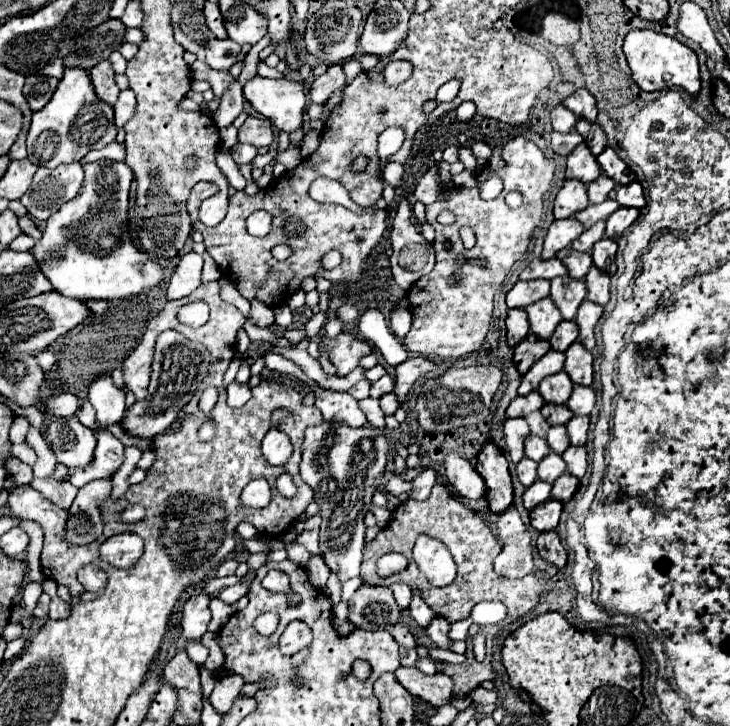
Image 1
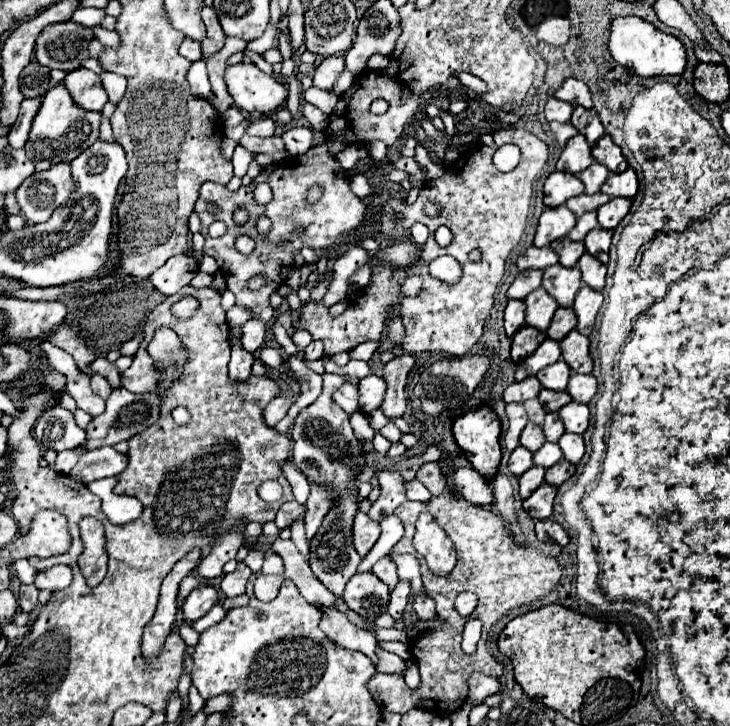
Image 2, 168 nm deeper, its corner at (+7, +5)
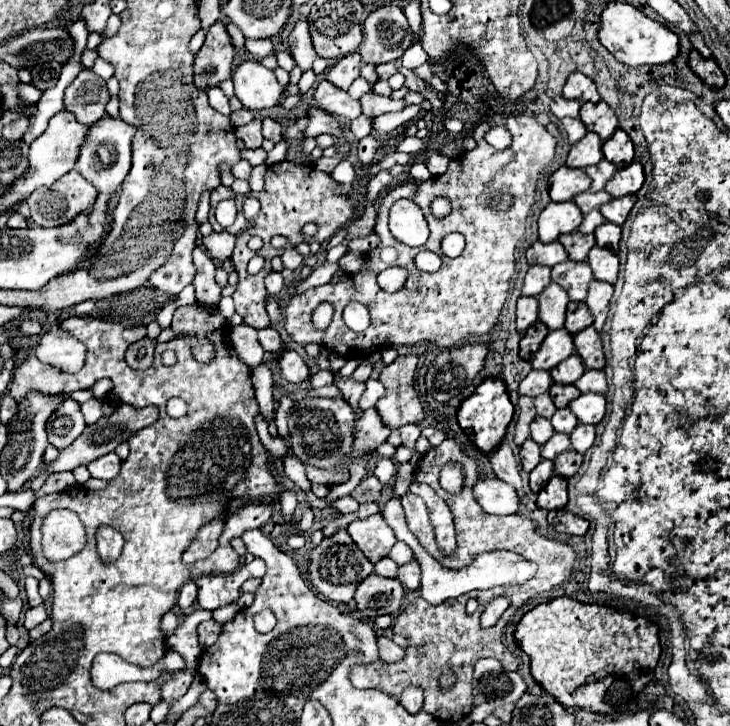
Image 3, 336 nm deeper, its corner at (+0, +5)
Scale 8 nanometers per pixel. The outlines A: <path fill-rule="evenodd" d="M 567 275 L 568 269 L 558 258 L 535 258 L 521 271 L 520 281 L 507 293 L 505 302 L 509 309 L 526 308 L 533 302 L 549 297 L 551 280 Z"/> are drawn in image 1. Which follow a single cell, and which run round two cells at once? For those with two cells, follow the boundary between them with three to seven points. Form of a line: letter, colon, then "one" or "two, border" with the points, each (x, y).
A: two, border (520, 281), (541, 278), (550, 281)

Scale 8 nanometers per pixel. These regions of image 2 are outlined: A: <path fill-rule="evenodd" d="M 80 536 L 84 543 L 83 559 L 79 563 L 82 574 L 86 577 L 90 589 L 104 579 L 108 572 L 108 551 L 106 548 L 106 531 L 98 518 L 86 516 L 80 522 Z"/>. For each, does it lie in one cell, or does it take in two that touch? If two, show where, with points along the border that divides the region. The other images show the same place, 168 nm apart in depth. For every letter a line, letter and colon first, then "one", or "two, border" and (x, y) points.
A: one

